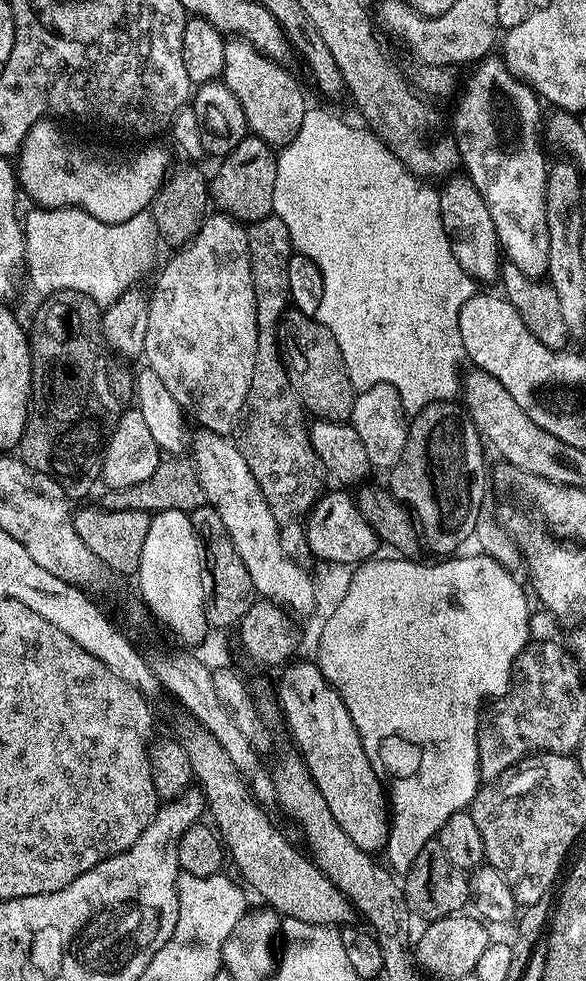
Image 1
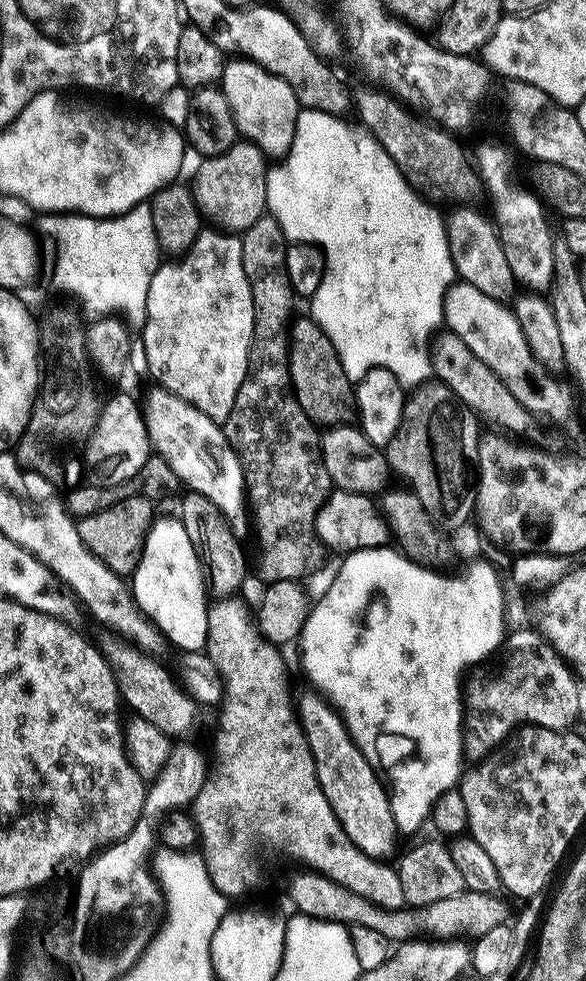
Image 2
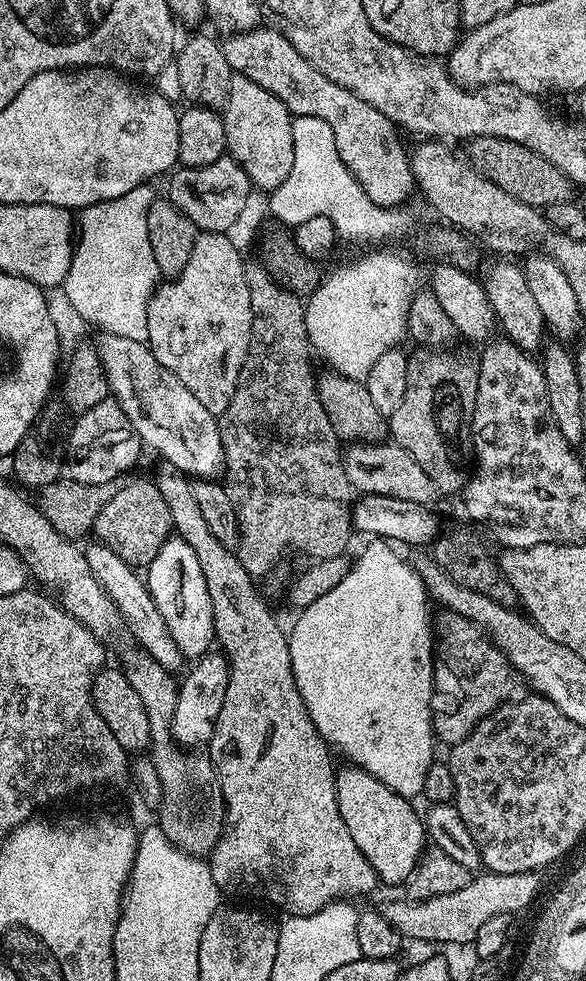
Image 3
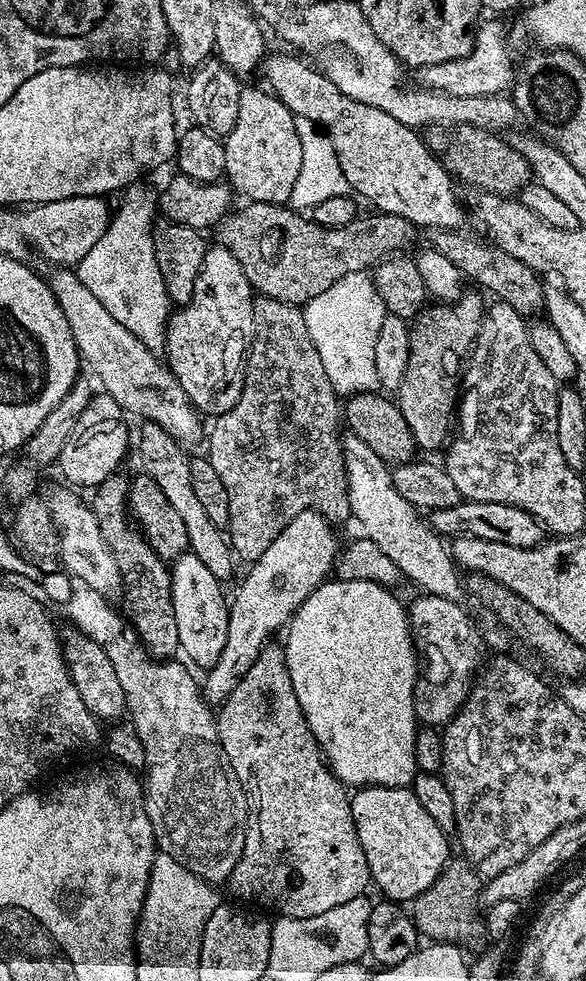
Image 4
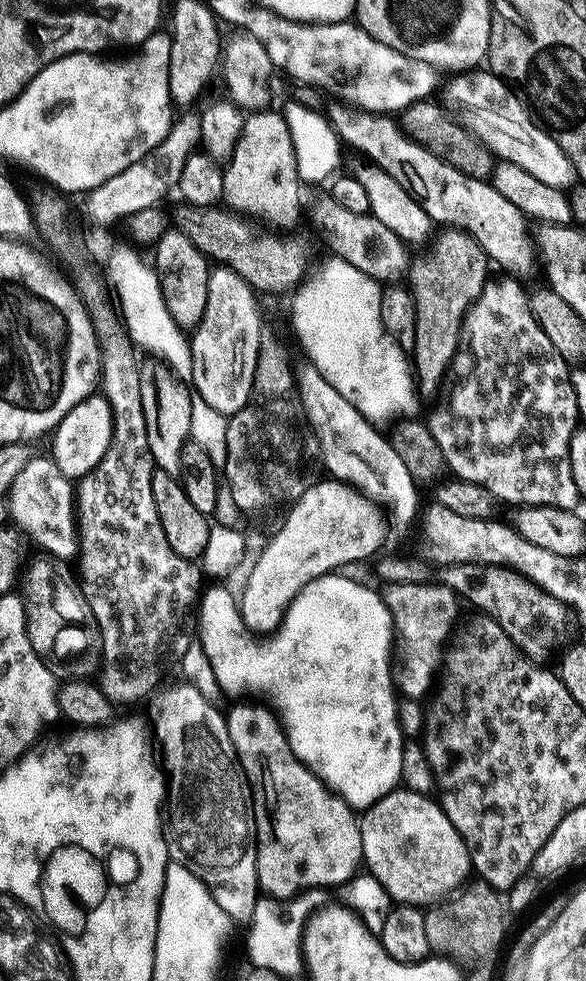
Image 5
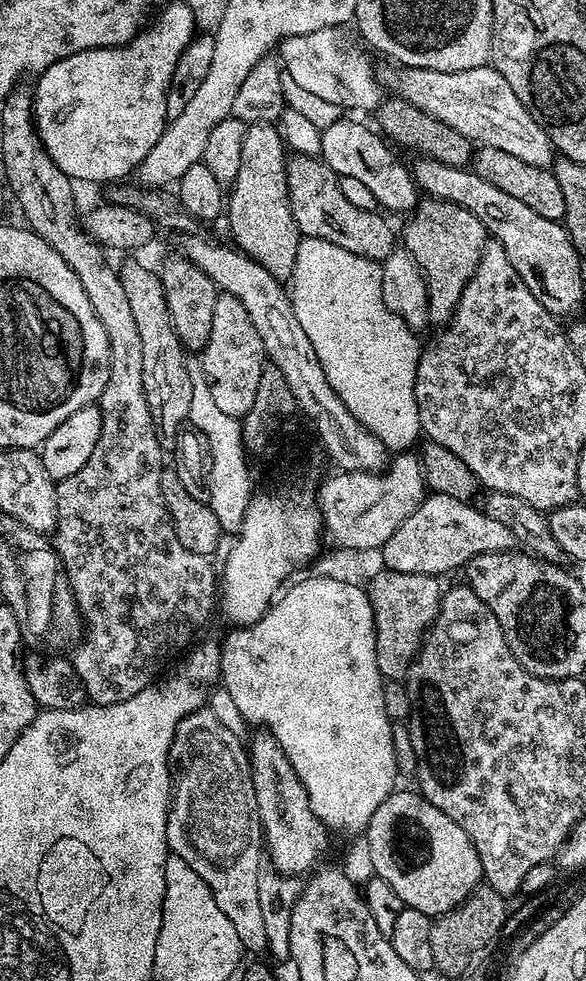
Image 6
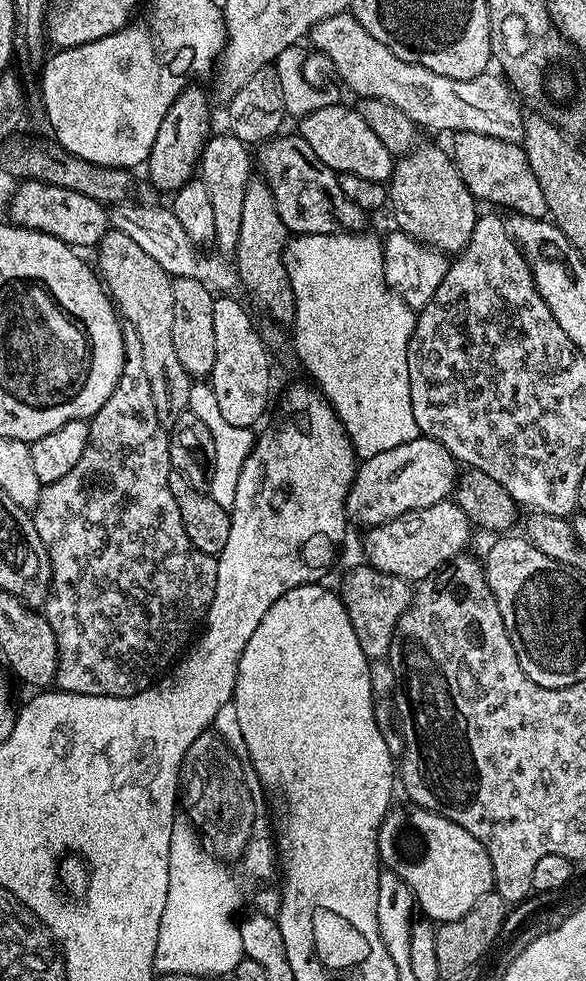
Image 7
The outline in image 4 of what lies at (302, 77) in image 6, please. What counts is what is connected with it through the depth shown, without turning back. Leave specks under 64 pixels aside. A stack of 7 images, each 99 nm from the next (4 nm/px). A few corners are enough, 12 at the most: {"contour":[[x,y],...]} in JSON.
{"contour":[[499,19],[475,29],[462,58],[419,69],[425,89],[503,93],[514,64]]}

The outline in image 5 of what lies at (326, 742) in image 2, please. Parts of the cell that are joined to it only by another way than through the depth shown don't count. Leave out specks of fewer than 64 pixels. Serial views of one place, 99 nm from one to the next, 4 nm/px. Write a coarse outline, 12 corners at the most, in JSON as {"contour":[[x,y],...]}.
{"contour":[[431,795],[363,809],[363,867],[397,905],[431,905],[473,871]]}

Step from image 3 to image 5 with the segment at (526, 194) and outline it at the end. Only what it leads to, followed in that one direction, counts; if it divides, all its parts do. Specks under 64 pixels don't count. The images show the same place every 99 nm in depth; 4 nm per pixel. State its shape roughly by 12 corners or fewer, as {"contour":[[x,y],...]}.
{"contour":[[432,98],[399,113],[398,123],[454,170],[488,180],[491,150]]}

